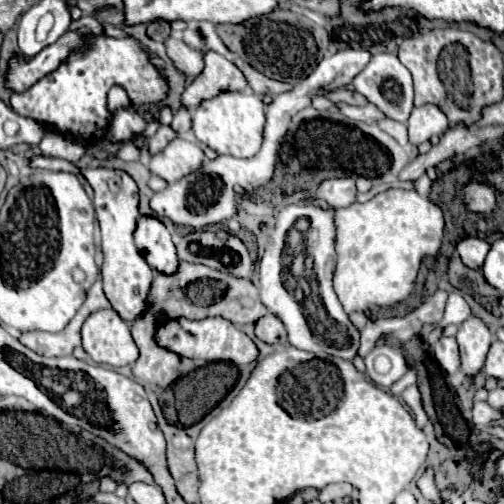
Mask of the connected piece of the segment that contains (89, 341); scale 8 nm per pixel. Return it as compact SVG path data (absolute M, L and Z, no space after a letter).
M100 309L84 321L82 347L96 363L112 367L124 367L138 359L130 325L114 309Z

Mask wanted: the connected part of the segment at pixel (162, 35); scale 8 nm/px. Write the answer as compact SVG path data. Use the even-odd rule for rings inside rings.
M166 21L148 23L148 37L154 41L166 41L170 37L170 23Z

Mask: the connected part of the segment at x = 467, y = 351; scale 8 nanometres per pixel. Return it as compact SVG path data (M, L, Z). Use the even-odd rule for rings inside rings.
M470 317L458 327L456 341L460 345L462 371L466 375L476 375L484 367L488 349L492 345L492 333L488 325L480 317Z

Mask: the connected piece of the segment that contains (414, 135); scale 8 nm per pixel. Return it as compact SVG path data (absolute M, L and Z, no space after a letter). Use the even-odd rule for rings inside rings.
M422 105L410 113L408 139L412 145L420 145L434 135L442 135L448 129L448 119L436 105Z

